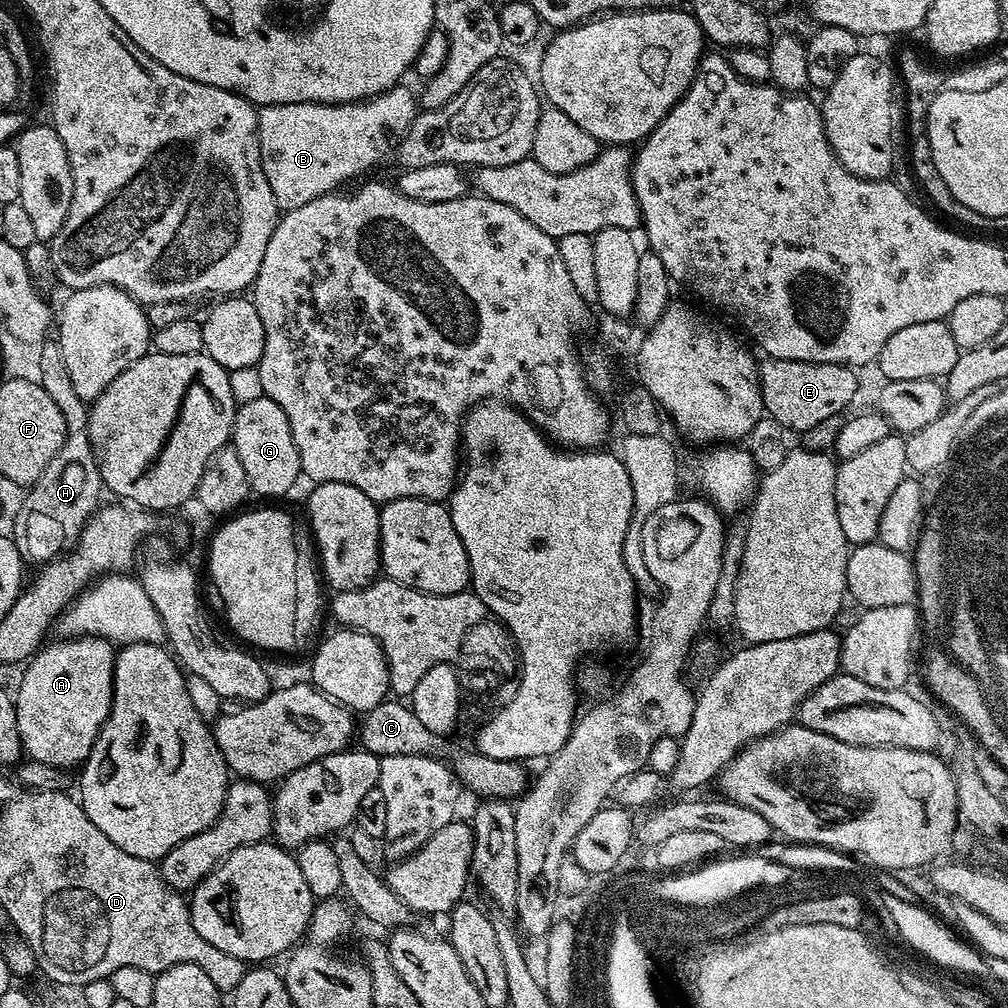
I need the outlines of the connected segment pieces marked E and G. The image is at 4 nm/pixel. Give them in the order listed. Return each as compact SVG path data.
M765 359L759 365L760 389L764 399L764 411L773 416L784 426L795 429L797 433L803 434L809 428L818 426L826 418L843 413L843 408L856 396L856 376L847 364L815 364L802 360L773 360Z
M259 396L254 398L254 402L246 402L237 407L230 444L236 449L238 458L242 458L242 470L246 470L248 487L253 493L261 492L264 496L284 496L295 486L296 479L301 479L300 459L298 450L294 446L294 438L290 434L288 416L282 410L282 406L278 406L278 402L274 402L268 396Z

